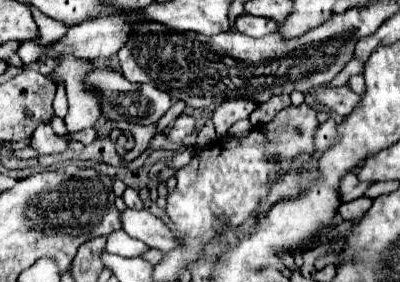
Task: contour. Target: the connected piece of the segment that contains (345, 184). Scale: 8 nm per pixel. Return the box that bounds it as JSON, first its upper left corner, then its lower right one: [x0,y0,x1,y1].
[339,171,371,203]

